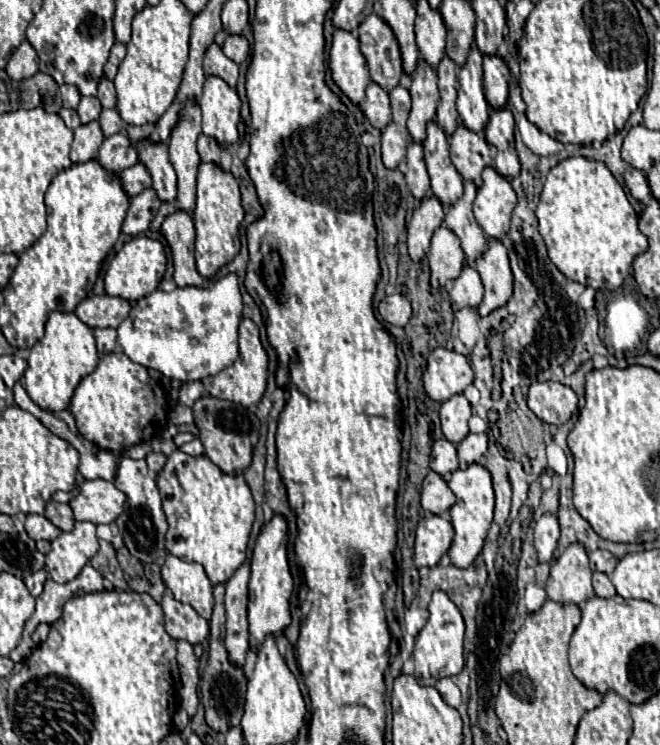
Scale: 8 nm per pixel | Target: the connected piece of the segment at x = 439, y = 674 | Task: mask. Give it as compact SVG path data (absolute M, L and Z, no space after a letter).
M436 591L432 595L428 611L430 611L428 623L416 637L416 649L414 649L412 657L414 657L414 665L416 665L416 673L414 673L416 681L420 685L434 687L440 679L454 677L464 667L464 649L462 649L464 621L462 621L458 607L448 599L448 595L444 591Z

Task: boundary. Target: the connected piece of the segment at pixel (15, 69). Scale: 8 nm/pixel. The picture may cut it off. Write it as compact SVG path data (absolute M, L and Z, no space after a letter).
M24 41L16 49L16 53L10 57L10 61L6 65L6 73L14 81L20 81L20 79L26 79L26 77L32 77L38 73L38 55L28 41Z

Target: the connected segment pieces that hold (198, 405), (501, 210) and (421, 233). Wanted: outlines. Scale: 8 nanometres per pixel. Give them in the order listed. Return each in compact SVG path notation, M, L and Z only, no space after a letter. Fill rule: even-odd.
M212 395L200 397L192 405L194 425L198 427L198 439L204 445L204 453L216 463L224 473L242 473L252 461L252 447L258 441L260 423L256 415L252 415L246 407L236 405L232 401L222 401Z
M492 167L484 169L484 183L474 201L474 217L488 239L502 239L510 229L510 217L516 207L516 193L510 183Z
M426 197L418 203L412 221L408 225L408 255L414 263L422 261L422 257L430 249L430 239L434 231L442 225L444 211L436 197Z

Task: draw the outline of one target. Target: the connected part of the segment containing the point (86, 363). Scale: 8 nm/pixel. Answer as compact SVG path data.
M52 311L46 321L44 337L30 349L28 369L24 371L24 389L30 399L46 411L62 411L70 405L76 385L98 365L96 341L92 329L74 313Z

